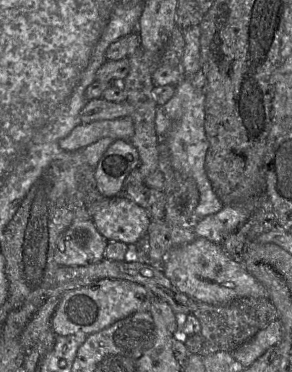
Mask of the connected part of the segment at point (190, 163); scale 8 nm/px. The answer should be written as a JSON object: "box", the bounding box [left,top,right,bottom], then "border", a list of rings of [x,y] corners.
{"box":[155,77,224,220],"border":[[[186,77],[176,86],[174,96],[164,105],[158,105],[155,116],[155,129],[168,152],[168,163],[176,171],[192,178],[199,191],[199,202],[194,211],[194,219],[200,220],[207,215],[220,211],[224,204],[213,191],[211,182],[205,171],[205,158],[209,148],[205,121],[205,94],[197,91]]]}

